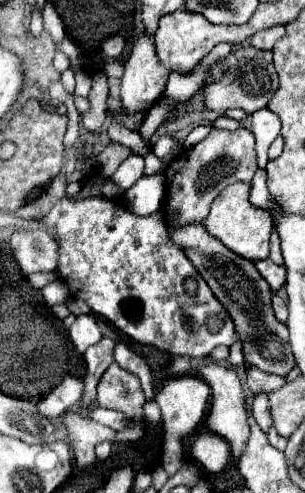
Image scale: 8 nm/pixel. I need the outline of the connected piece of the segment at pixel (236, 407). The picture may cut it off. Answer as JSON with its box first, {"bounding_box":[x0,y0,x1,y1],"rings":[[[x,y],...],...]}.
{"bounding_box":[199,364,249,458],"rings":[[[205,364],[199,368],[199,376],[211,386],[211,396],[213,396],[213,402],[211,402],[211,412],[205,420],[205,426],[219,434],[221,438],[225,438],[231,446],[231,454],[233,458],[239,458],[243,448],[245,448],[245,442],[247,442],[247,436],[249,436],[249,424],[247,424],[247,406],[243,404],[245,402],[245,392],[243,392],[243,386],[241,386],[241,380],[239,376],[227,368],[227,366],[221,366],[221,364]]]}

